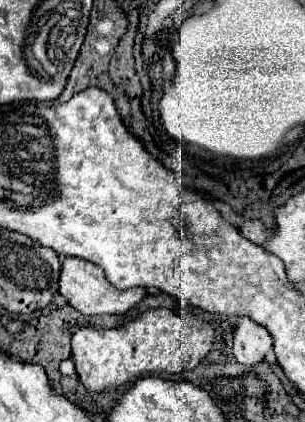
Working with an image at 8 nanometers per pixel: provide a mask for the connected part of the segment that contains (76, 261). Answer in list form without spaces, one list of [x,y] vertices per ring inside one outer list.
[[[65,258],[61,262],[59,294],[67,300],[69,306],[79,310],[81,314],[93,316],[93,314],[123,314],[123,312],[131,310],[135,304],[139,304],[147,292],[143,288],[117,290],[105,280],[101,268],[97,268],[95,264],[81,260],[81,258]]]

